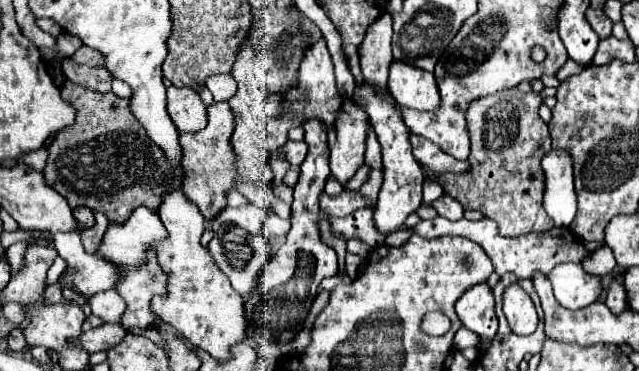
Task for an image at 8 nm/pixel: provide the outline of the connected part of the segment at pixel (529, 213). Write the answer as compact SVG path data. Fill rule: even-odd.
M517 87L473 101L467 111L471 169L435 177L447 195L457 199L465 209L477 209L493 219L503 235L525 235L555 227L543 209L545 173L541 159L551 147L551 137L547 123L539 117L541 103L539 93L521 93Z

